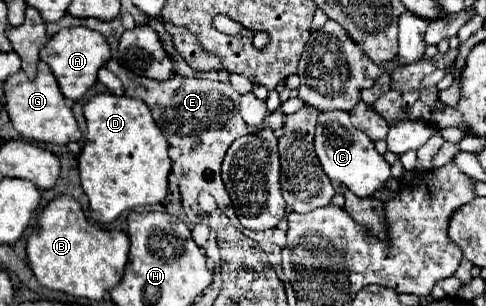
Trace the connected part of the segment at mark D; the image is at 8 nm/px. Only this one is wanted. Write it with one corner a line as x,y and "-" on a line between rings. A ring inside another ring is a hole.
94,95
84,107
88,125
86,145
78,157
78,173
84,193
90,199
90,219
100,225
112,223
122,211
156,205
168,191
168,141
154,125
148,105
128,95

